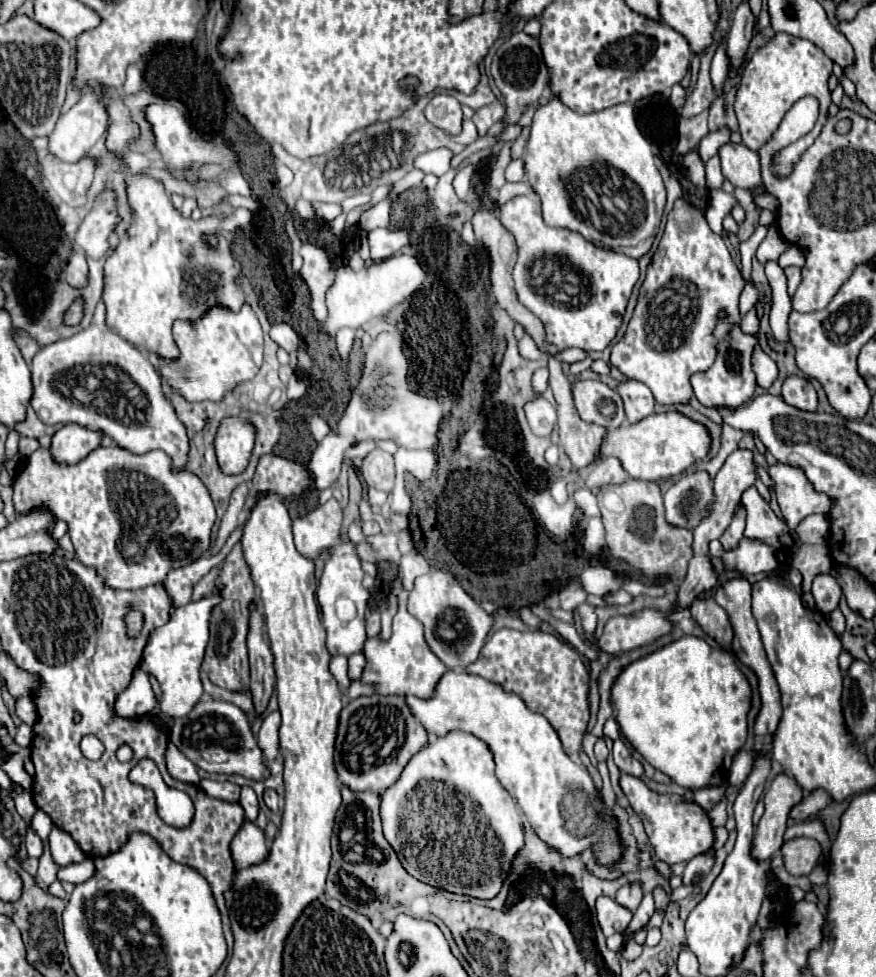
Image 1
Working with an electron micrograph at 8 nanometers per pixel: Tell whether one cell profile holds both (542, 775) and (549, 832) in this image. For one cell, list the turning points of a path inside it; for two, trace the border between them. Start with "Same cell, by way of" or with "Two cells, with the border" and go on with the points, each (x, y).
Same cell, by way of (537, 812)

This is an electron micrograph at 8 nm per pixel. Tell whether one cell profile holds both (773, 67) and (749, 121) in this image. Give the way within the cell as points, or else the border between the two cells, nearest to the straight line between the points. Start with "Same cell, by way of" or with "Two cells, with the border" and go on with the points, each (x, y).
Same cell, by way of (751, 124)

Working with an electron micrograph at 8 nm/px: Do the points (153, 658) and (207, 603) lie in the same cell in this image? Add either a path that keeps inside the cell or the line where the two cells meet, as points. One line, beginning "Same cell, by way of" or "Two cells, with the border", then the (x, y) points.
Same cell, by way of (196, 651)

